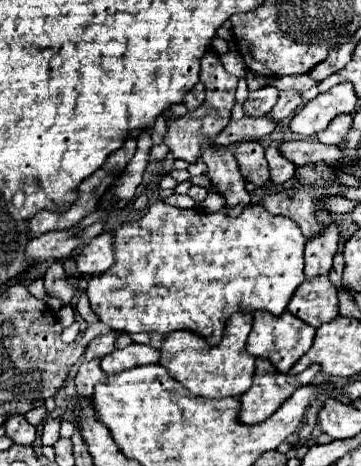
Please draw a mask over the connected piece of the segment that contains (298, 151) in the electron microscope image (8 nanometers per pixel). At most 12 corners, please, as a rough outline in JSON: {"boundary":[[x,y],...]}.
{"boundary":[[286,141],[280,153],[296,167],[310,161],[336,165],[340,149],[318,141]]}

